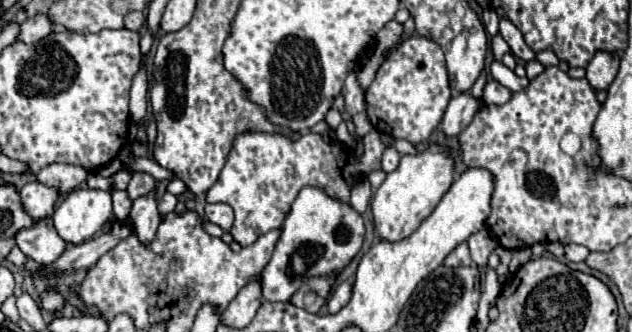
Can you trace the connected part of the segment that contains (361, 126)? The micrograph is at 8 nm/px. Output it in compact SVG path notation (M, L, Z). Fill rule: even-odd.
M365 112L363 114L355 114L353 116L353 124L355 124L355 130L357 130L359 136L365 136L367 132L373 130L373 126L371 126L371 122L369 122L369 118L367 118Z

